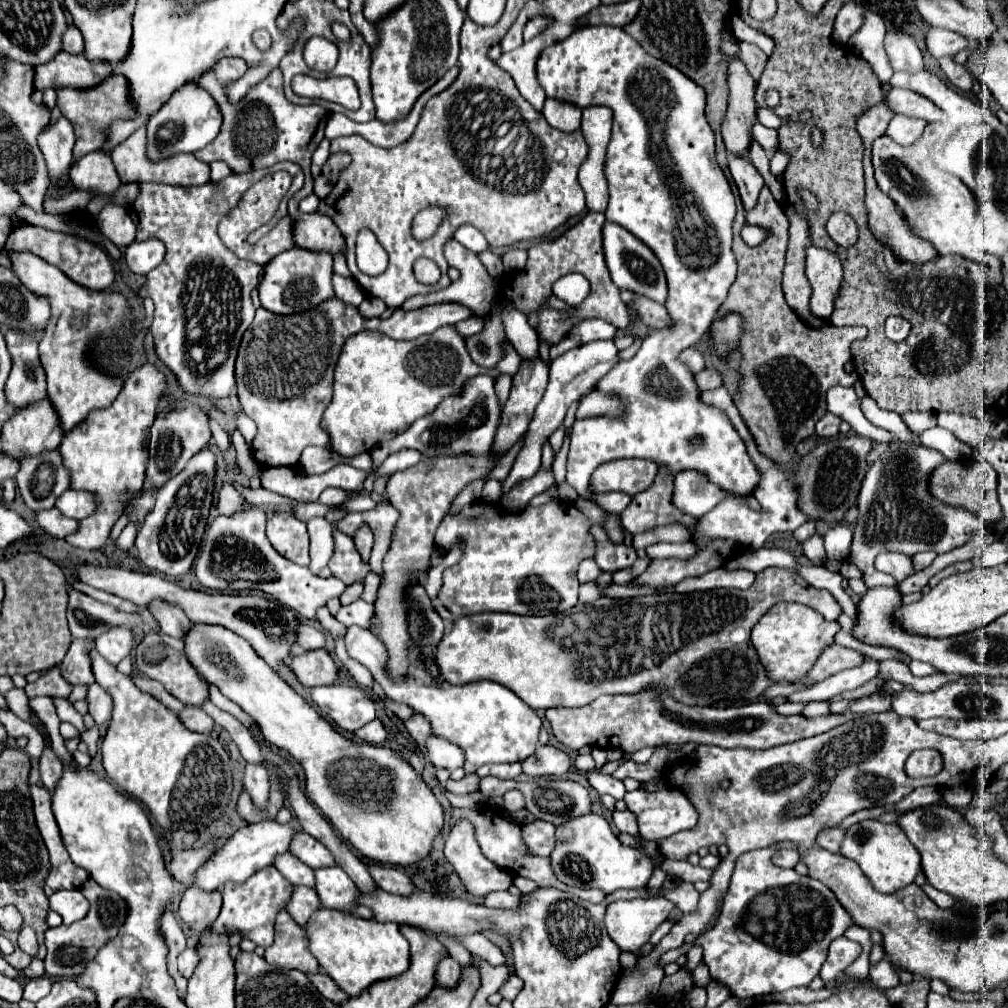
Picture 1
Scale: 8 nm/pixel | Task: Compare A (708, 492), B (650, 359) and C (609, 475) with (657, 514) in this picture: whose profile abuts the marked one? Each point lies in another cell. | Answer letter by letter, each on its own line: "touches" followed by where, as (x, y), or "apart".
A: touches (675, 505)
B: touches (667, 471)
C: touches (648, 486)

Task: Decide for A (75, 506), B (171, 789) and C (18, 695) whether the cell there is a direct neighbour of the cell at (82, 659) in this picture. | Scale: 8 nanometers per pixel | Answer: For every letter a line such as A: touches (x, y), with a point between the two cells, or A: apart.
A: apart
B: touches (90, 664)
C: apart

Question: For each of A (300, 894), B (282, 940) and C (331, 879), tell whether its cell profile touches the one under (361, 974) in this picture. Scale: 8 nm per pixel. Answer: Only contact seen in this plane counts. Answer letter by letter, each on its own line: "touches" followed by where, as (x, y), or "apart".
A: touches (311, 915)
B: touches (308, 949)
C: touches (336, 909)

